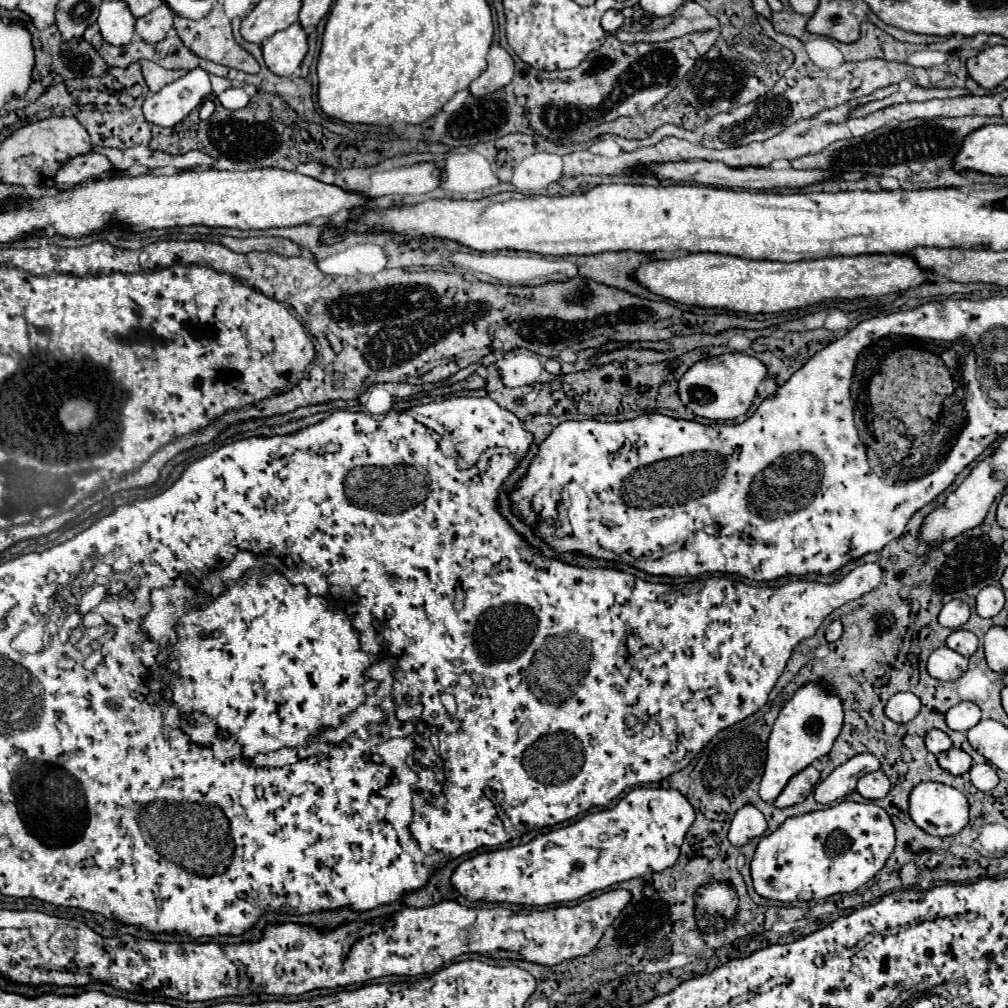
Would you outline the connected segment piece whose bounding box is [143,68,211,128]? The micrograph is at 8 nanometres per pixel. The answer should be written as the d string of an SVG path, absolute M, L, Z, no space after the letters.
M201 68L191 70L187 76L167 84L155 94L149 94L143 102L143 114L147 122L157 126L179 124L193 108L201 106L203 98L211 94L209 74Z

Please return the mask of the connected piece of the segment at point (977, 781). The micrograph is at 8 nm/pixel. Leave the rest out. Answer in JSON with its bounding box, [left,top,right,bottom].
[969,764,999,792]

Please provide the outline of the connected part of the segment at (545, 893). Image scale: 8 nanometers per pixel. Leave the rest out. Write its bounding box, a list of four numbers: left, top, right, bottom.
[451,788,695,906]

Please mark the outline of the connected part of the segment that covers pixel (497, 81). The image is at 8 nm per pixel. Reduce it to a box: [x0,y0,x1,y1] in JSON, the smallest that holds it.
[471,44,513,96]

